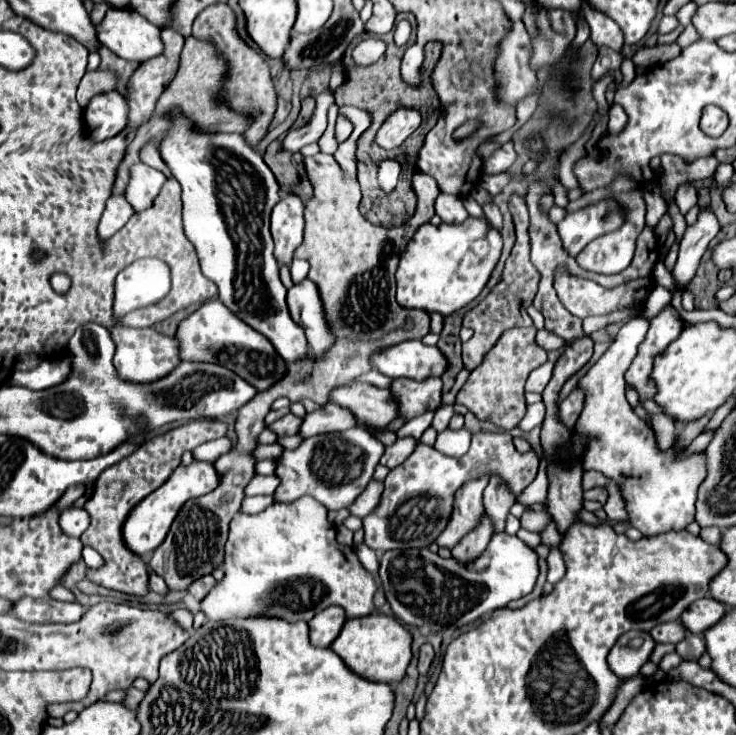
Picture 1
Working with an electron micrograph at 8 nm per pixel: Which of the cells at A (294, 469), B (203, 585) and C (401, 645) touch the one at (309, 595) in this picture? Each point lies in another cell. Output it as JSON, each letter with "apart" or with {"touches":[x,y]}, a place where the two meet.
{"A":{"touches":[303,496]},"B":{"touches":[208,593]},"C":{"touches":[360,616]}}

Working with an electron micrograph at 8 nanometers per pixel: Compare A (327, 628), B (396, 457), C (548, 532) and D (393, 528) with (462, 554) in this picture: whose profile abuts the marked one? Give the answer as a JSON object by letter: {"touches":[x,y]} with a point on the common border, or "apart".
{"A":"apart","B":"apart","C":"apart","D":"apart"}

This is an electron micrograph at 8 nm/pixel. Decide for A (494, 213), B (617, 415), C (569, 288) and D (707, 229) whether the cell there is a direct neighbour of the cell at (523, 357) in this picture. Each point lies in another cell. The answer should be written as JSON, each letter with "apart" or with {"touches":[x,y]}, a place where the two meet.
{"A":"apart","B":"apart","C":"apart","D":"apart"}

